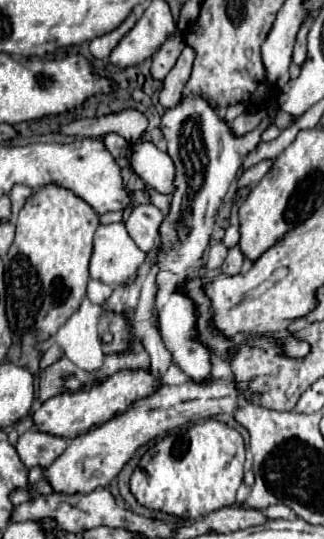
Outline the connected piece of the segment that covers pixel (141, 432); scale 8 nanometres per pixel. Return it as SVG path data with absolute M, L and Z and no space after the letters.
M213 379L211 383L195 383L187 381L185 385L163 385L157 393L151 397L139 399L133 407L129 407L123 415L113 417L111 421L103 423L101 427L95 427L87 431L85 435L79 435L71 441L71 445L63 451L61 457L57 457L49 467L45 467L43 477L53 487L55 493L91 493L97 487L109 485L113 477L123 469L123 465L135 455L135 451L177 429L187 423L195 423L197 419L207 419L219 413L233 413L239 407L239 401L243 395L233 387L233 379L227 383L221 379Z

